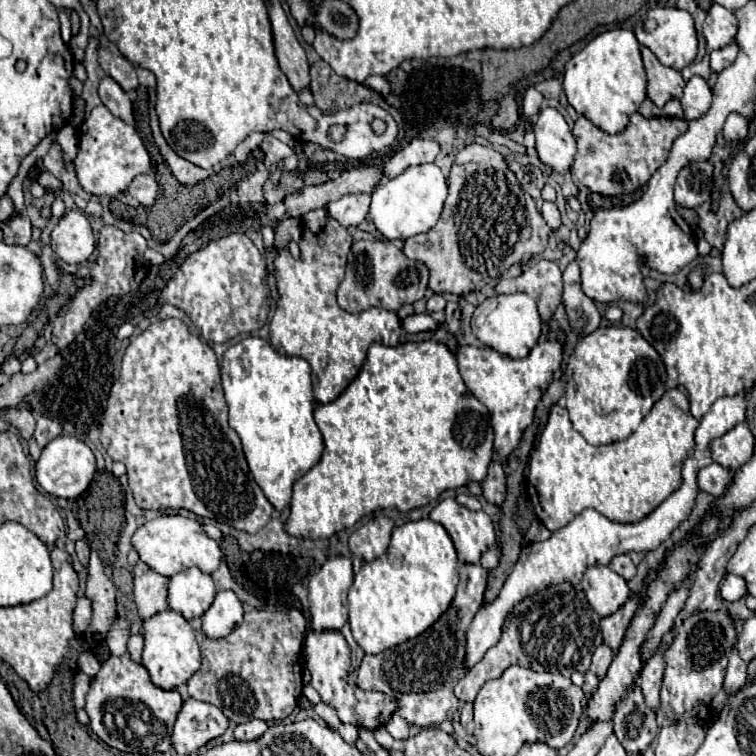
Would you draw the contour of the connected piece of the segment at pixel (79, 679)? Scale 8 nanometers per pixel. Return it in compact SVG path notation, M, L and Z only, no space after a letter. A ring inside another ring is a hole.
M79 671L75 675L75 707L77 709L81 709L85 705L85 695L89 691L89 687L91 687L91 681L93 681L93 677L85 675L83 671Z

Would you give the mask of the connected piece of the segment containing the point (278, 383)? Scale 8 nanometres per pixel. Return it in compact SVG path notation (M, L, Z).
M247 337L227 349L221 383L229 407L229 425L241 437L253 479L277 511L289 509L295 481L317 465L323 453L323 437L313 421L309 363L301 357L281 357L267 341Z

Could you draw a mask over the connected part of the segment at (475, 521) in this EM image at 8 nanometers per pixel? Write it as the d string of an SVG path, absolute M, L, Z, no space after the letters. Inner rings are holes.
M443 499L429 515L433 521L441 523L447 533L451 535L459 561L461 563L479 563L481 555L487 551L487 547L491 547L495 543L495 529L493 529L493 521L485 511L469 511L461 505L455 503L455 499Z

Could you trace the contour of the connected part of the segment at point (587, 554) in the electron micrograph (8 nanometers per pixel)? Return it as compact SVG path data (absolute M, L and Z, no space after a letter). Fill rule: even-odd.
M723 397L723 399L717 399L711 405L707 415L699 421L699 427L695 429L693 453L681 465L683 481L681 481L679 489L673 491L673 495L667 501L663 501L645 519L641 519L637 523L615 523L615 521L605 519L603 515L599 515L593 509L585 509L569 525L565 525L563 529L555 531L547 541L525 545L521 555L519 555L519 559L517 559L517 563L515 563L515 567L513 567L513 571L511 571L511 575L507 577L501 593L497 595L497 599L493 599L491 603L485 603L477 611L477 615L475 615L473 623L471 623L471 631L467 633L465 669L469 671L475 663L479 663L479 659L483 659L487 649L493 647L499 641L505 617L523 599L531 597L533 593L537 593L537 591L541 591L545 587L559 585L563 581L567 581L573 587L577 587L581 583L587 567L591 567L591 565L607 565L619 553L657 549L691 515L691 509L695 505L695 497L699 493L697 471L713 461L711 459L711 451L709 451L709 443L713 439L725 435L727 431L731 431L741 421L745 421L745 397Z

